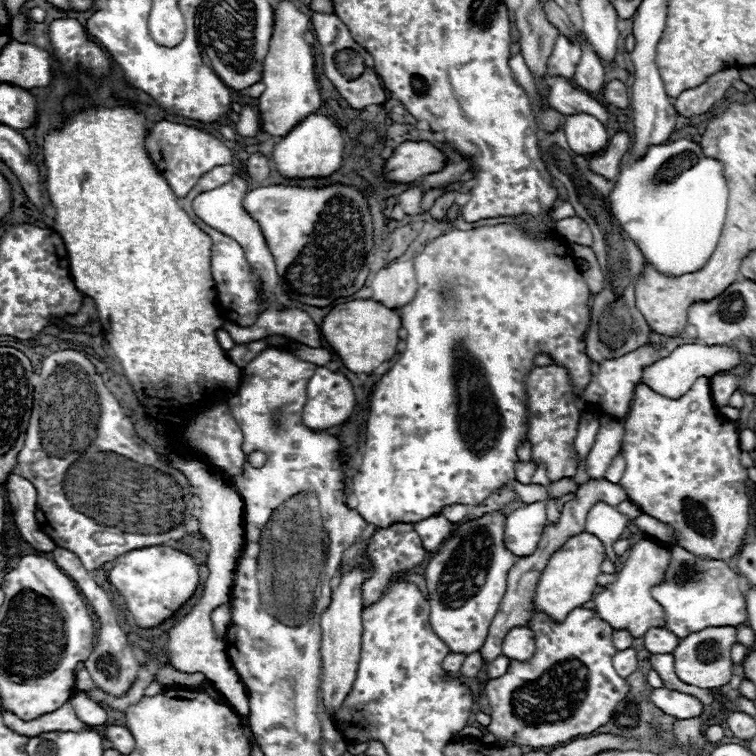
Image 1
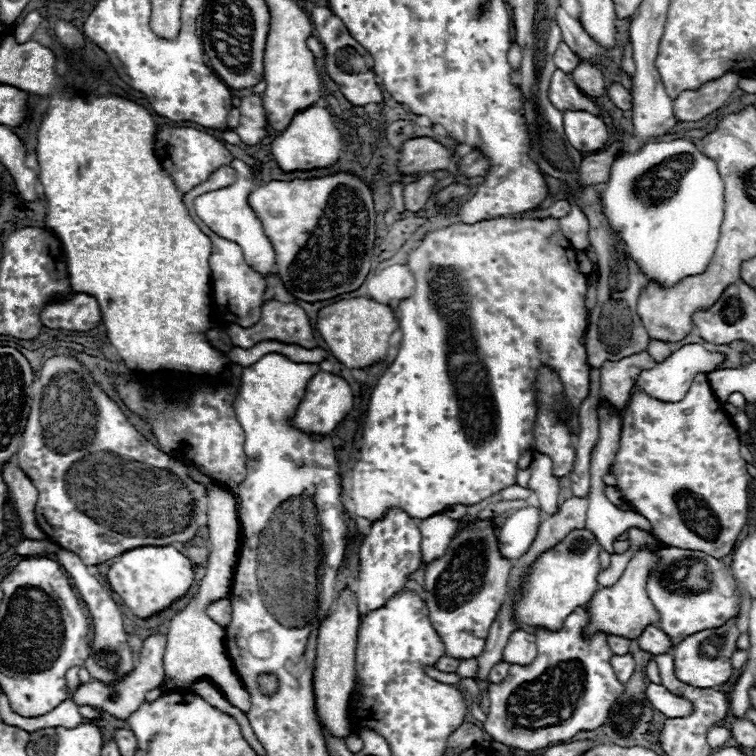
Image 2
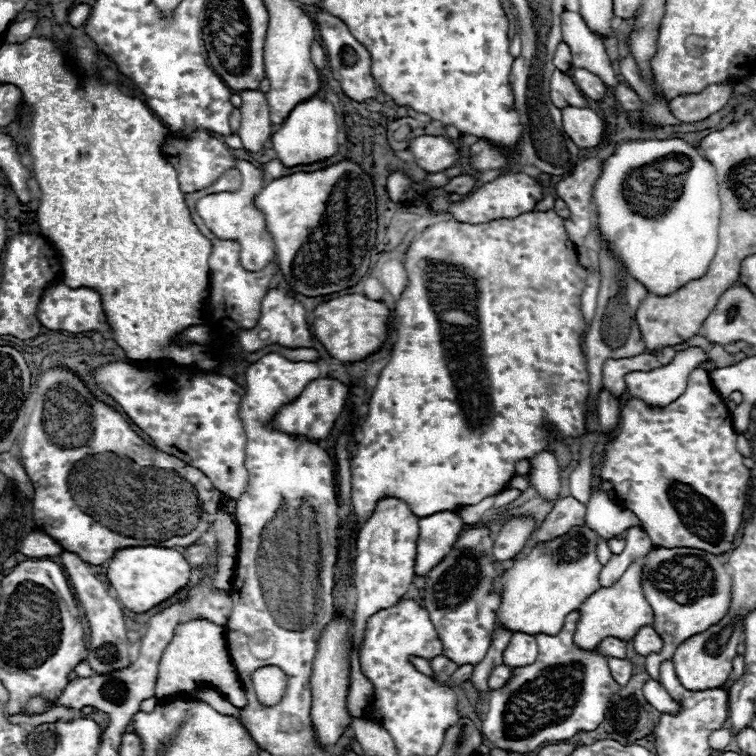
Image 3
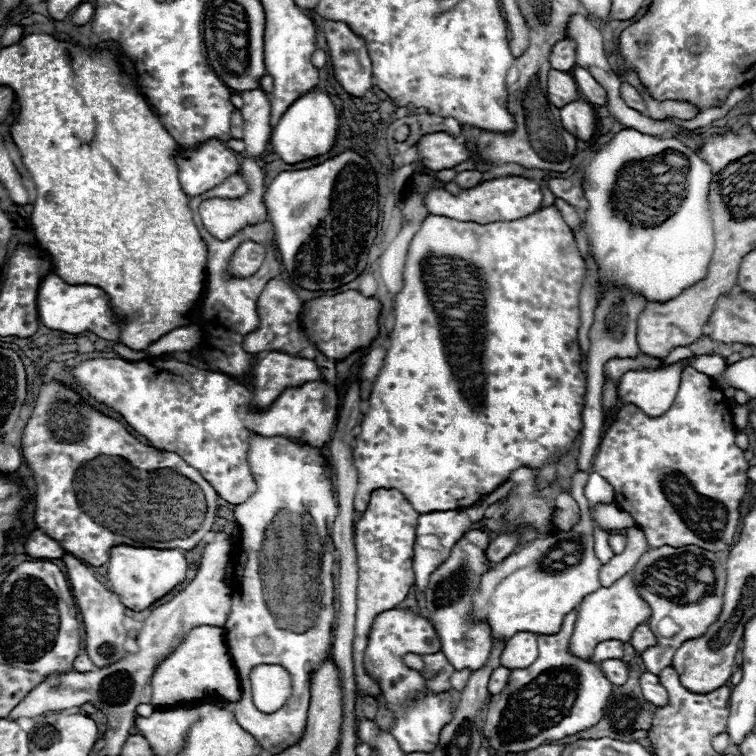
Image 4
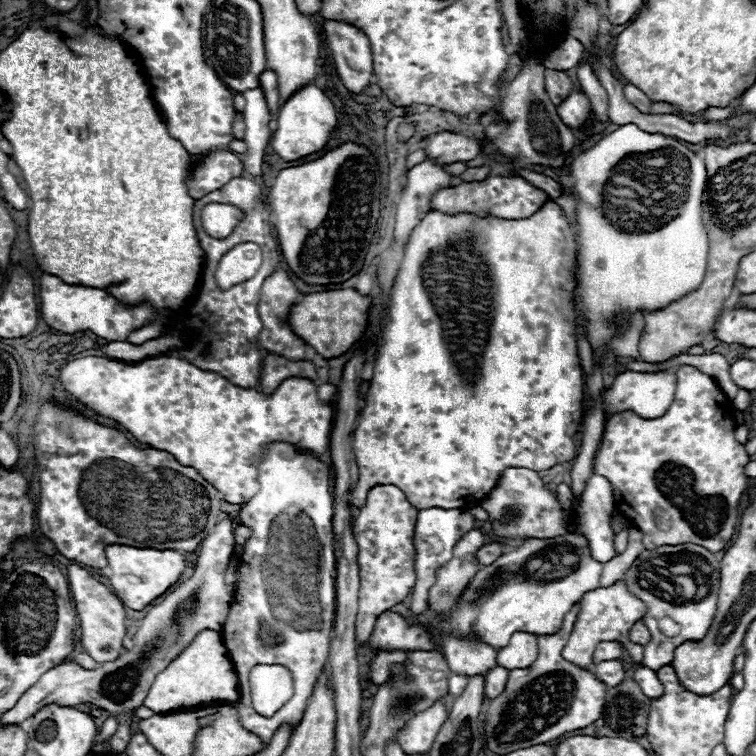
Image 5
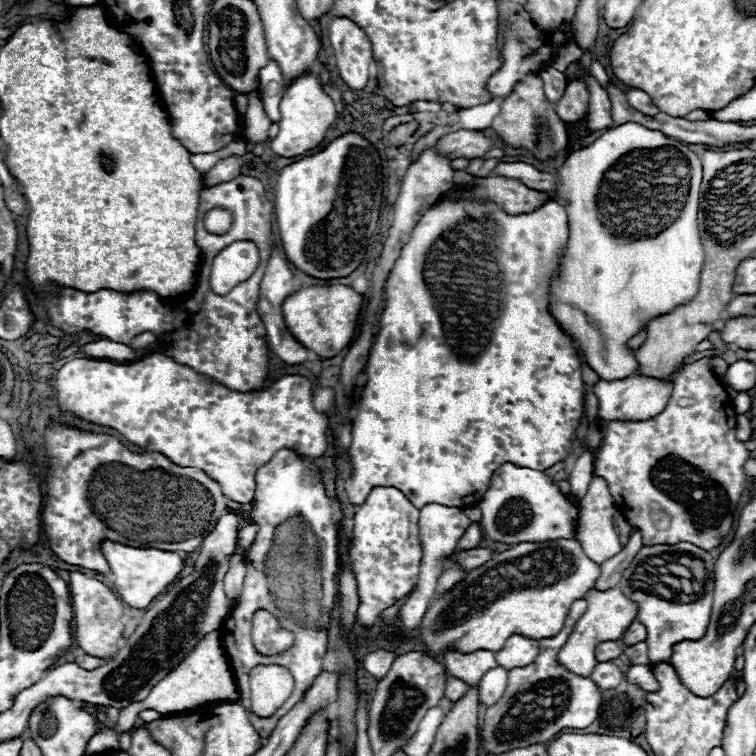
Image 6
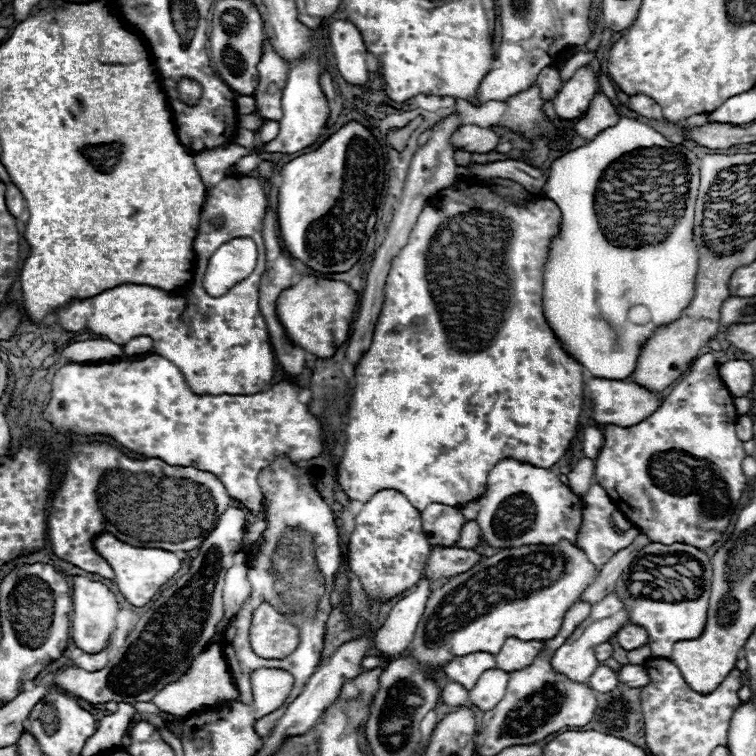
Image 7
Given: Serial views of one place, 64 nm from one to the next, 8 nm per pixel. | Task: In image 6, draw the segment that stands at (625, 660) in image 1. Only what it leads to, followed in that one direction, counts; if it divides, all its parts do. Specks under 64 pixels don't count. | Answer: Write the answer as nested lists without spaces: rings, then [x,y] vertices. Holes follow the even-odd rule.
[[[598,662],[592,672],[592,680],[600,690],[608,690],[608,688],[616,688],[616,684],[624,680],[624,674],[620,672],[618,666],[610,662]]]

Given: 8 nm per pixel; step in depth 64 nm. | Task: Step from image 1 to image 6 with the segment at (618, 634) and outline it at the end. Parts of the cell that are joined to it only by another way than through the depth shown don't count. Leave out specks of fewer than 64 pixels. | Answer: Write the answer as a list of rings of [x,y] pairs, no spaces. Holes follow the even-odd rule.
[[[612,640],[608,642],[602,642],[596,646],[596,660],[598,662],[604,662],[604,660],[612,660],[612,658],[618,658],[620,656],[620,646]]]

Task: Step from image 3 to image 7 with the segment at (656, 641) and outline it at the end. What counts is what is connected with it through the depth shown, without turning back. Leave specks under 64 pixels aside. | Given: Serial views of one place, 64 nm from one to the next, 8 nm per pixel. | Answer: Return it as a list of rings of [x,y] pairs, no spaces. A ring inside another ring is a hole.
[[[626,624],[616,632],[616,640],[624,650],[636,650],[636,648],[648,644],[648,632],[640,626]]]

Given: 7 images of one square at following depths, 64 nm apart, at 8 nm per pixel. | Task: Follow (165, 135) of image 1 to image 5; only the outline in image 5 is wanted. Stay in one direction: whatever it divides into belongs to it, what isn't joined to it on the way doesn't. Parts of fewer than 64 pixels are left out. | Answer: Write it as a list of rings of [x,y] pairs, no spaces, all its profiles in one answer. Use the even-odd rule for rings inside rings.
[[[216,150],[206,156],[206,160],[198,166],[194,166],[190,176],[190,196],[200,198],[220,186],[224,186],[228,180],[242,176],[244,166],[238,160],[238,156],[230,150]]]

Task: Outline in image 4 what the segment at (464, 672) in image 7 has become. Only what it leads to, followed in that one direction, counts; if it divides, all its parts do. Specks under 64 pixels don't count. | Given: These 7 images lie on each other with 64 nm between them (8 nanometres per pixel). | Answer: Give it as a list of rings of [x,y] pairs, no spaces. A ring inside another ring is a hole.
[[[470,530],[466,532],[452,548],[450,558],[440,564],[432,576],[426,590],[426,608],[432,618],[432,624],[440,636],[442,652],[448,658],[448,662],[456,670],[468,668],[470,672],[480,670],[492,652],[492,638],[490,638],[490,626],[484,622],[470,624],[468,610],[470,610],[470,598],[472,592],[480,584],[480,576],[488,570],[488,560],[484,556],[484,550],[488,548],[490,540],[488,534],[482,530]]]

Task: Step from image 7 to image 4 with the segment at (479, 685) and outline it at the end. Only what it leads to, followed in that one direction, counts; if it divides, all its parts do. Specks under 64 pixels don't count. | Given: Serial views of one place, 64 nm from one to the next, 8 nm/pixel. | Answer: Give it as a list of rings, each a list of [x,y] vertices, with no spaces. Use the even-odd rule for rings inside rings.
[[[500,666],[500,668],[494,668],[492,670],[492,676],[490,676],[490,682],[488,682],[488,692],[494,696],[496,692],[502,692],[504,686],[508,684],[508,678],[510,678],[510,670]]]

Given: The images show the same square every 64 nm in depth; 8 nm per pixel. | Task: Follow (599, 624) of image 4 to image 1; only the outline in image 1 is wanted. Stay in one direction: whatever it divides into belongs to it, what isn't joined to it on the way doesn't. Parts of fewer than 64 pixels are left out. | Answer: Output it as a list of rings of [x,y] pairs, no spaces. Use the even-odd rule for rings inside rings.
[[[642,536],[630,550],[630,556],[626,558],[622,570],[618,572],[618,578],[614,584],[604,586],[600,594],[594,596],[594,612],[604,620],[606,624],[612,624],[612,628],[628,628],[634,638],[644,636],[648,628],[662,628],[664,626],[664,610],[662,606],[650,596],[650,588],[658,582],[662,582],[664,570],[668,568],[670,552],[668,548],[660,546],[654,538]]]

